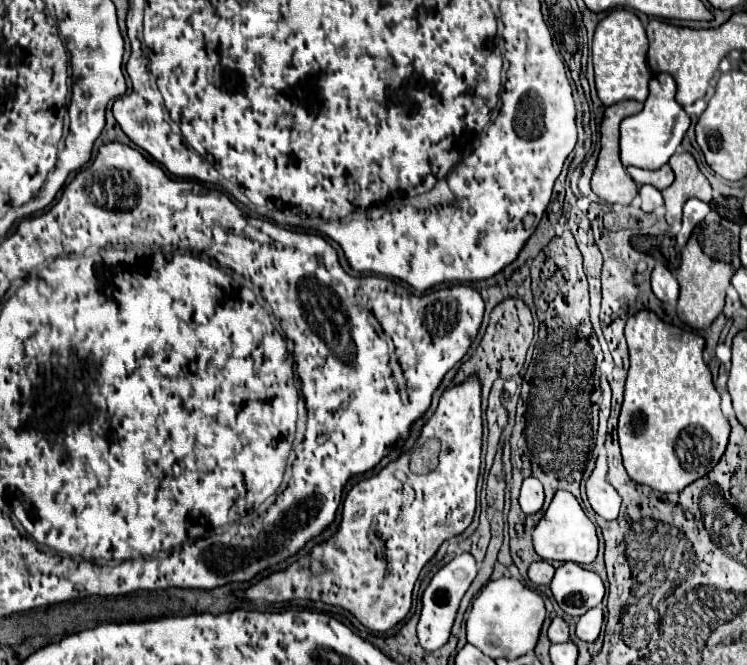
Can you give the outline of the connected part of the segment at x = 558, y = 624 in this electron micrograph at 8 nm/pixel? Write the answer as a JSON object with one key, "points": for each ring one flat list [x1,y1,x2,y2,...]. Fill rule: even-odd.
{"points":[[556,616,548,628,548,638,550,642,568,642,570,640,570,626,564,618]]}

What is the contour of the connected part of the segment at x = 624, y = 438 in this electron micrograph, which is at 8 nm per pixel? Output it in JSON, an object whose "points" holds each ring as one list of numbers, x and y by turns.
{"points":[[634,314,628,320,650,320,650,334,626,334,630,370,618,420,624,468,638,484,646,484,658,492,680,492,718,464,730,436,730,424,720,410,720,394,716,392,710,368,702,358,706,342,694,332,662,322,656,314]]}

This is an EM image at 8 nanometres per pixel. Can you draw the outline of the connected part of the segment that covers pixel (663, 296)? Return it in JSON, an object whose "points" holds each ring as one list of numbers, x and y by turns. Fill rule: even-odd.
{"points":[[656,264,656,268,652,270,652,290,660,302,672,306,678,302,680,287,676,275,664,264]]}

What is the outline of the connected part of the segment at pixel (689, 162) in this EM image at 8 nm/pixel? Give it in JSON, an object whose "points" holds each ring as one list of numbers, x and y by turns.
{"points":[[676,152,668,162,676,174,672,186,662,190,666,204,666,222,678,228,682,222,682,206,688,198,700,198,704,202,712,200,712,186,700,172,694,156,690,152]]}

